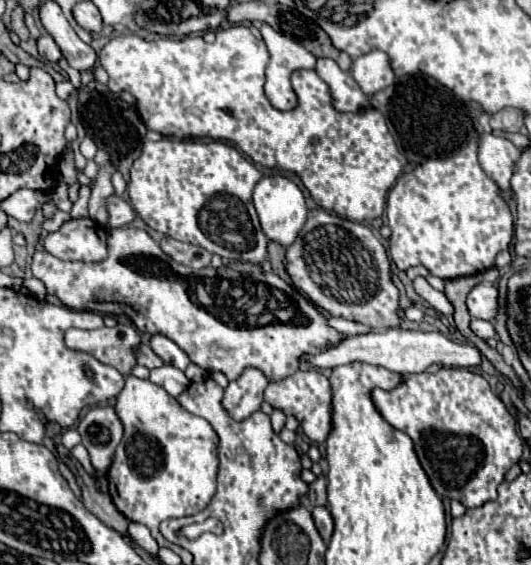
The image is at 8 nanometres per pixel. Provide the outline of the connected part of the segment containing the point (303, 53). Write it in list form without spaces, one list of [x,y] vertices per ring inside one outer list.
[[[262,23],[260,33],[270,53],[264,91],[276,109],[292,109],[296,105],[296,95],[290,85],[290,75],[294,69],[314,69],[316,57],[308,53],[300,43],[284,37],[266,23]]]

